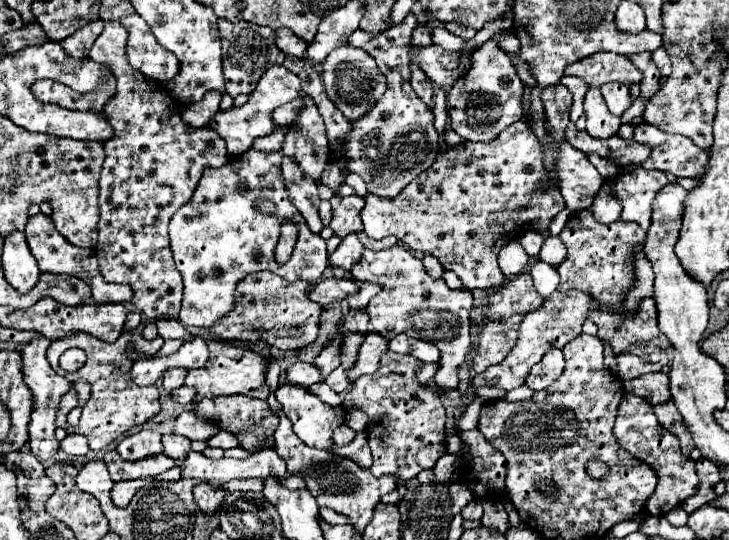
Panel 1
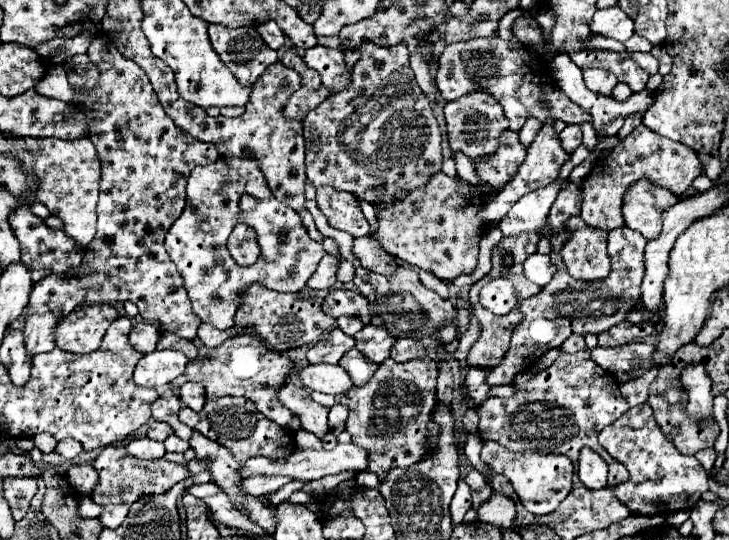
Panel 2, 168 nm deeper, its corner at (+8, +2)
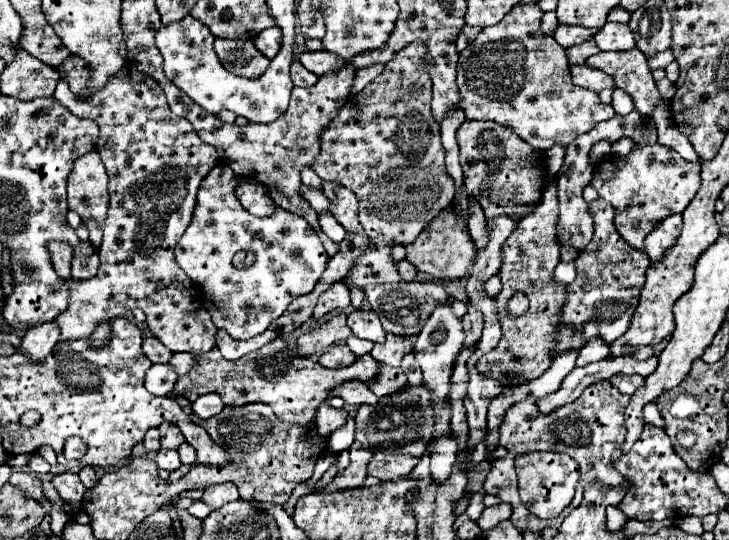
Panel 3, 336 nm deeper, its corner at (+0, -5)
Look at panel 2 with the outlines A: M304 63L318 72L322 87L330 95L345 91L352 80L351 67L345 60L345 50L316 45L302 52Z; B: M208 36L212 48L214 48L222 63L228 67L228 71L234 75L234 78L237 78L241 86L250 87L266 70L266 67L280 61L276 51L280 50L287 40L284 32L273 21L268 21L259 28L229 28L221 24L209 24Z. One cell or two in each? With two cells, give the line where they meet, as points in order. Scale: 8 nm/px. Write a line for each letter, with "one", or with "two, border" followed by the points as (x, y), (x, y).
A: one
B: two, border (257, 28), (256, 31), (262, 39), (275, 51)

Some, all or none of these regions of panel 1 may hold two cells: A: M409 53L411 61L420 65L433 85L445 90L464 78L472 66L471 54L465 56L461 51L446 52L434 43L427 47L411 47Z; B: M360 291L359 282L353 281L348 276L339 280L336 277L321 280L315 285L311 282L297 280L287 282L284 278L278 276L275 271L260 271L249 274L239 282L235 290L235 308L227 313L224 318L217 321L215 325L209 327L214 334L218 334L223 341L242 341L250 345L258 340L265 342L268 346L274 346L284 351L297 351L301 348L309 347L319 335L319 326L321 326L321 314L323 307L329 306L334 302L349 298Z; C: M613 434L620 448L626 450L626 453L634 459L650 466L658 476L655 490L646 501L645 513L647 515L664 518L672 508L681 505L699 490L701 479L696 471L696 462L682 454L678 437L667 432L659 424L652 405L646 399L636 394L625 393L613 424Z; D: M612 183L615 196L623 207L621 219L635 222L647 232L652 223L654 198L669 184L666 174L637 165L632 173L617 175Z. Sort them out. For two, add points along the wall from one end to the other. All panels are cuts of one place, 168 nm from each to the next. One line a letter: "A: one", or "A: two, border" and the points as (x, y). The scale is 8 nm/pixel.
A: one
B: two, border (313, 285), (308, 296), (323, 306)
C: one
D: one

